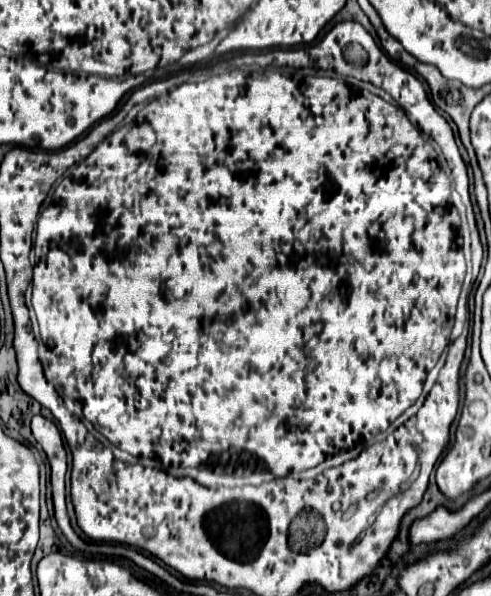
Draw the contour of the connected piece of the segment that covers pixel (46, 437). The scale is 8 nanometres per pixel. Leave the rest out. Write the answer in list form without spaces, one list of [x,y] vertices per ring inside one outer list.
[[[35,415],[31,421],[31,431],[37,443],[47,453],[49,465],[51,465],[51,491],[53,491],[53,507],[55,507],[55,519],[67,541],[79,549],[79,551],[91,551],[91,543],[83,541],[71,527],[67,505],[65,505],[65,471],[67,471],[67,453],[60,429],[57,425],[41,415]]]

